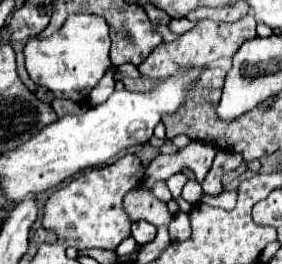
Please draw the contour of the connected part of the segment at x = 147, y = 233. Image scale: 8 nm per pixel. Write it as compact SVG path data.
M133 222L133 228L131 228L131 236L137 240L139 246L145 246L147 242L151 242L155 238L155 232L157 228L149 222Z

